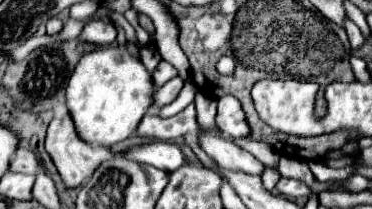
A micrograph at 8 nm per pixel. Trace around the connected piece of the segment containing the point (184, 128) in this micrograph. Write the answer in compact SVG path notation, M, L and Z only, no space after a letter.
M193 103L187 105L181 113L169 119L147 113L139 123L137 135L143 139L161 139L161 141L177 141L179 137L185 137L185 135L199 137L201 127L195 117L195 105Z

